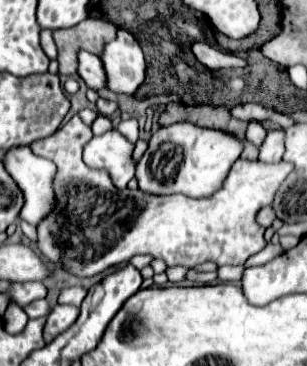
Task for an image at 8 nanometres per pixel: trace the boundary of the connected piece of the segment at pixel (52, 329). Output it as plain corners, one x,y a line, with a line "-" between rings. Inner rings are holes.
55,305
51,313
47,315
47,323
43,329
43,339
45,343
51,343
57,335
67,331
79,317
79,307
75,305

